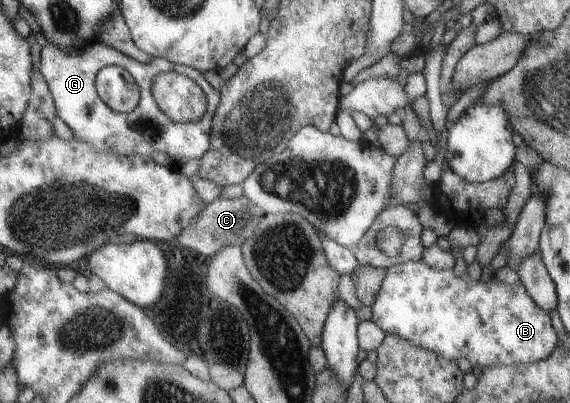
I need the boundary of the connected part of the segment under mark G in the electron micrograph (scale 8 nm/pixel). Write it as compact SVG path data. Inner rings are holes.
M95 40L87 47L80 49L66 49L49 42L43 48L42 55L42 73L47 77L54 92L60 117L68 123L77 140L88 142L101 151L114 151L125 156L151 156L151 152L163 152L182 162L192 158L201 158L209 150L212 120L220 104L220 90L213 88L203 77L203 73L197 69L172 63L163 57L153 57L149 62L142 63L111 48L101 40ZM109 65L122 66L128 70L140 86L140 99L133 112L117 112L100 99L95 85L96 74L99 69ZM169 71L192 78L206 92L208 108L198 121L174 123L157 106L151 94L152 78L157 73Z

